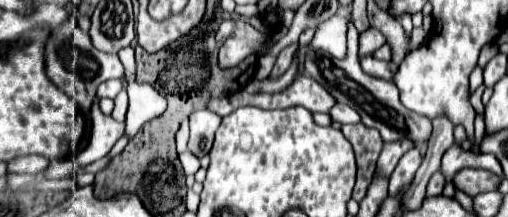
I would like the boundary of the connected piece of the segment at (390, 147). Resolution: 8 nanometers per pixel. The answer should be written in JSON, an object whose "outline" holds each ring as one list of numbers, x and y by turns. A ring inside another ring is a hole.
{"outline":[[398,139,398,141,390,141,390,143,384,143,384,149,380,153,380,159,378,159,378,173,382,173,384,177,390,177,390,173,394,171,396,163,400,161,400,157,410,151,412,147,416,147,414,141,410,139]]}

